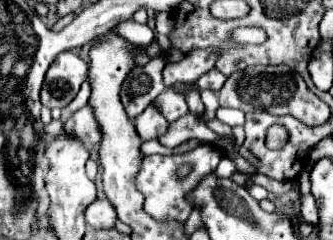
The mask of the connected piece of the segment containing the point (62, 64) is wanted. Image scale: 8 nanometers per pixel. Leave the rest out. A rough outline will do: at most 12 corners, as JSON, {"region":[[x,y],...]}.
{"region":[[61,53],[45,75],[43,107],[63,109],[75,99],[87,63]]}

